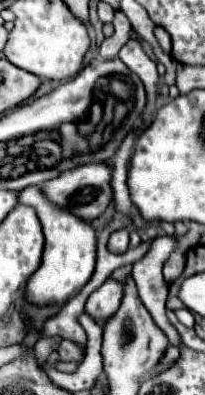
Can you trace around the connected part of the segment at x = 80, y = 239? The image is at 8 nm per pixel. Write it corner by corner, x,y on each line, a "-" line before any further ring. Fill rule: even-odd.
29,186
27,190
19,192
19,204
33,206
45,234
45,250
39,270
29,278
23,300
35,306
51,306
51,304
65,304
81,286
85,286
95,270
95,230
85,224
83,220
75,218
73,214
55,208
51,202
47,202
41,194
39,186

